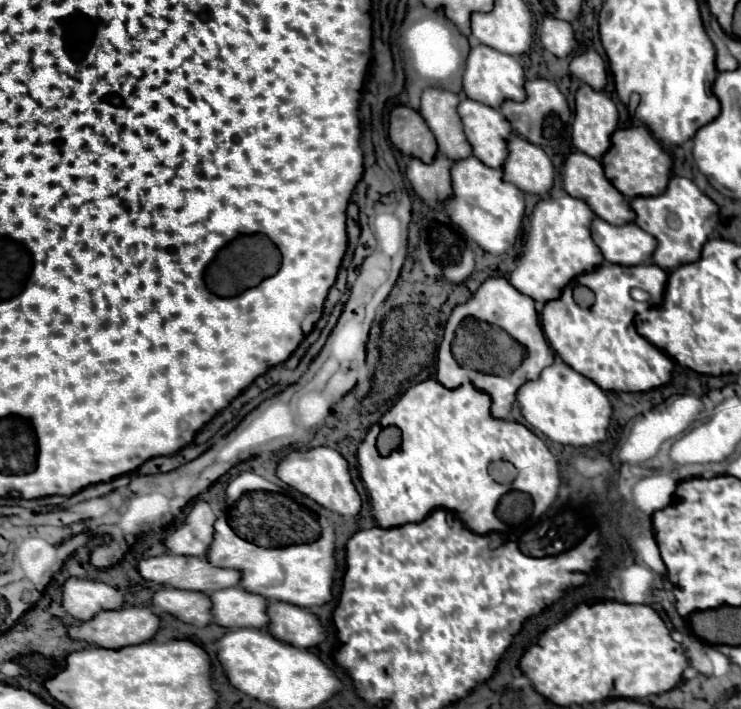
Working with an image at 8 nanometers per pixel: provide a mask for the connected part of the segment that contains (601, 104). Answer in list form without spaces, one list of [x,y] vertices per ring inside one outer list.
[[[582,85],[576,93],[572,141],[582,153],[602,159],[610,149],[610,137],[618,127],[618,109],[604,93]]]

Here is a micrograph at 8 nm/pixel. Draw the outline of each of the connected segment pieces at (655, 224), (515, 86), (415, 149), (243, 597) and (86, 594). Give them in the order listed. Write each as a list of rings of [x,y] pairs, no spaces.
[[[672,177],[666,191],[654,197],[634,197],[632,209],[636,211],[636,225],[658,239],[654,263],[662,269],[674,269],[684,263],[694,263],[702,255],[702,245],[720,221],[718,205],[704,195],[694,181]]]
[[[478,45],[470,51],[468,61],[466,61],[466,71],[464,71],[464,95],[468,99],[474,99],[478,103],[484,103],[488,107],[500,109],[500,105],[510,99],[510,101],[524,101],[526,91],[524,91],[524,69],[516,61],[516,57],[500,53],[488,45]]]
[[[396,107],[390,113],[388,135],[402,155],[416,157],[424,163],[430,163],[438,151],[438,143],[426,121],[410,107]]]
[[[228,587],[222,591],[214,591],[210,593],[212,599],[212,613],[218,625],[224,627],[268,627],[270,619],[268,619],[268,599],[258,595],[258,593],[250,593],[244,591],[242,587]]]
[[[72,577],[64,583],[62,605],[74,619],[88,621],[100,611],[120,609],[124,605],[124,595],[106,583]]]

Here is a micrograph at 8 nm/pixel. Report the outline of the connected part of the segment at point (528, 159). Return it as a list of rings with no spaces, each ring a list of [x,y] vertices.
[[[516,133],[510,137],[508,149],[510,149],[510,155],[502,167],[506,179],[510,179],[510,183],[514,183],[518,189],[522,189],[526,193],[546,195],[554,185],[554,165],[550,161],[550,157],[544,153],[544,149],[522,139],[522,137],[518,137]]]

